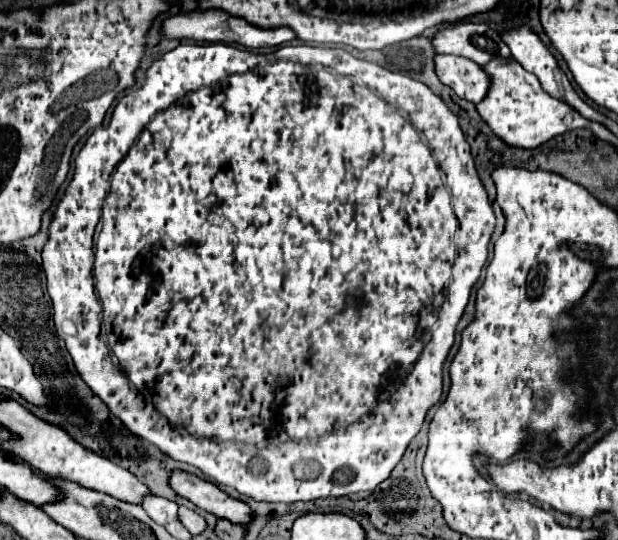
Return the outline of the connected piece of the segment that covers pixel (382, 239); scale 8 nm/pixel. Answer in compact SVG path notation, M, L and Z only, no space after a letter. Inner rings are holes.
M186 43L154 61L140 91L136 89L122 95L110 125L96 129L88 137L76 157L74 177L50 223L54 243L48 239L44 245L50 247L50 259L42 259L42 267L52 299L56 333L64 339L80 377L134 435L154 443L168 457L200 469L218 485L232 487L254 501L296 503L374 491L398 465L408 443L422 429L426 411L442 396L442 365L454 343L454 331L470 299L472 285L478 281L488 259L488 241L494 223L494 211L476 173L470 145L462 135L458 119L424 83L358 59L354 67L352 55L348 55L348 77L344 77L320 65L300 65L292 61L262 63L262 55L224 43ZM422 133L426 133L426 143L424 139L414 139L414 135ZM110 167L116 167L112 177ZM100 213L102 231L94 251L92 241ZM426 333L430 333L430 339L426 339L424 347ZM110 339L126 339L126 343L110 347Z

